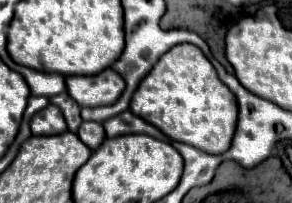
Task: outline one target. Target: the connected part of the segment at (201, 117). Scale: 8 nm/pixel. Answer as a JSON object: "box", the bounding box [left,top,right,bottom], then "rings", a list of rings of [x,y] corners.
{"box":[130,43,238,155],"rings":[[[192,43],[174,45],[158,59],[158,63],[134,91],[130,111],[158,127],[172,141],[192,145],[212,155],[220,155],[230,147],[238,117],[232,91],[218,79],[212,63]]]}

